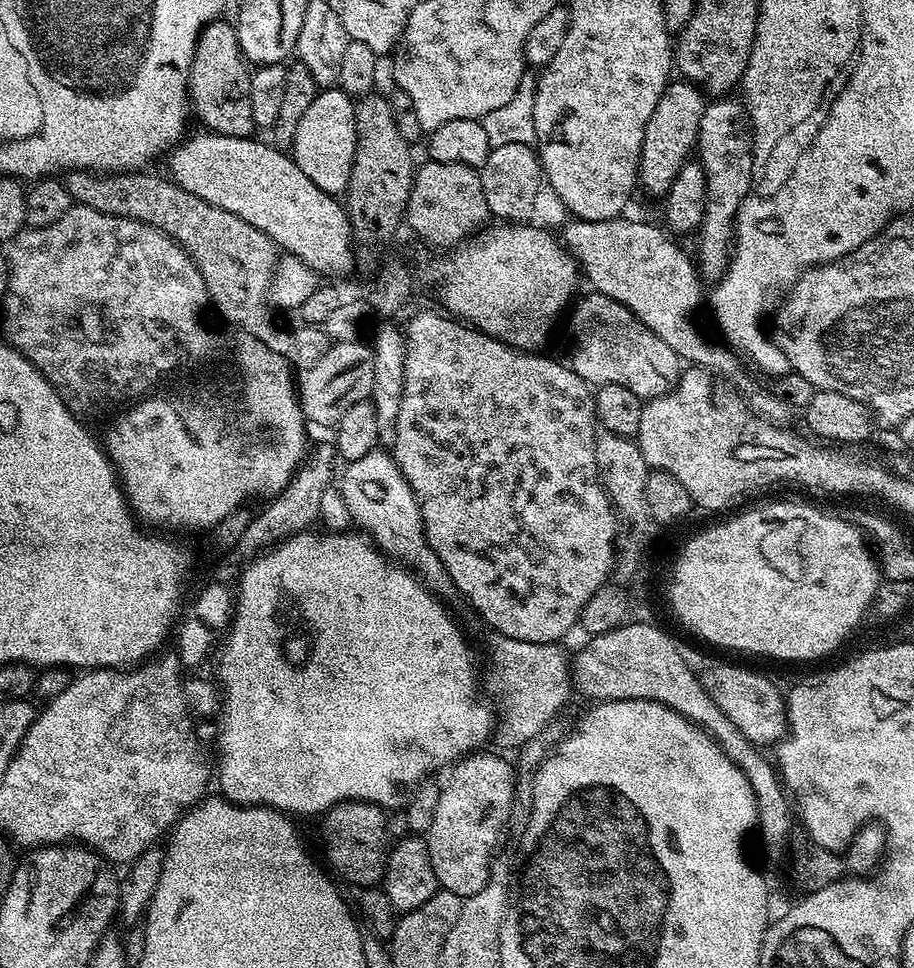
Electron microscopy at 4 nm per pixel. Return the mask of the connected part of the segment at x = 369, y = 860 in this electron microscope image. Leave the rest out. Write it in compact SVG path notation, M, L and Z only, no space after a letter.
M345 802L323 813L323 820L318 840L327 849L331 871L352 884L360 884L361 889L379 885L384 879L384 866L390 851L385 809L363 802Z

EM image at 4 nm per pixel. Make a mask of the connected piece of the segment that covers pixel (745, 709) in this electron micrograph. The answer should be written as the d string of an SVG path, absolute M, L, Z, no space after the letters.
M716 664L705 672L701 671L699 677L706 694L714 698L718 710L722 710L722 714L726 714L726 718L730 718L738 730L742 730L749 742L757 746L776 746L784 739L788 730L786 696L776 689L774 681L740 664Z

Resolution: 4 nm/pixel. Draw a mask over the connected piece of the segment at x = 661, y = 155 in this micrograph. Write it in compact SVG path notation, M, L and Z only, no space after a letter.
M683 78L673 79L666 86L662 98L658 98L658 106L654 106L654 114L650 114L650 122L646 122L638 177L641 189L657 198L667 196L674 178L678 178L678 170L689 163L691 156L688 155L693 155L705 103L705 93Z

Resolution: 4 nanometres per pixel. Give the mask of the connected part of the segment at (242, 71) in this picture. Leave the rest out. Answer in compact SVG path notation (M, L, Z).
M224 18L205 24L188 75L188 98L195 119L197 116L203 127L217 136L251 137L257 131L250 107L251 77L252 72L236 41L235 27Z

